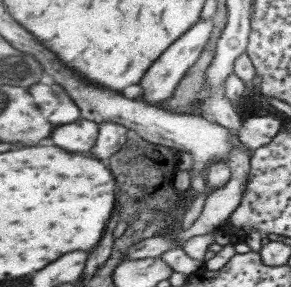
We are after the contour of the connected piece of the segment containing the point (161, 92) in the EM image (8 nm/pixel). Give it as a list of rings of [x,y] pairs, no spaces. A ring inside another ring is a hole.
[[[197,18],[197,21],[173,45],[169,45],[169,49],[165,49],[165,53],[161,53],[161,57],[157,57],[155,63],[149,65],[149,71],[145,71],[145,75],[139,81],[139,86],[143,89],[139,99],[143,99],[145,104],[157,106],[161,105],[161,101],[169,99],[173,93],[173,88],[179,83],[183,74],[197,61],[201,49],[205,47],[205,43],[211,35],[211,31],[213,31],[211,18]]]

